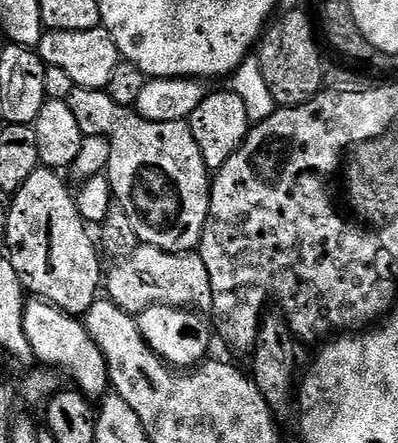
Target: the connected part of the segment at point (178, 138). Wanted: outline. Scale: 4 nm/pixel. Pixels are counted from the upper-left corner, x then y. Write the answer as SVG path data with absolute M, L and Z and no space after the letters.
M73 87L67 99L70 110L84 136L106 136L110 146L110 162L106 175L115 203L126 212L141 245L149 244L167 252L196 252L208 221L210 210L210 170L194 142L188 120L154 122L136 115L133 109L118 106L107 91L98 88Z

